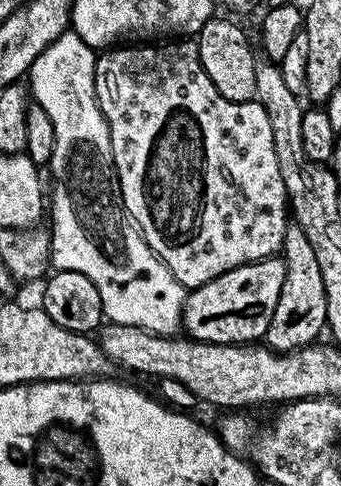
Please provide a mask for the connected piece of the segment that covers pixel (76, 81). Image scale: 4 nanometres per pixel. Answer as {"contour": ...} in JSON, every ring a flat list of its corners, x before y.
{"contour":[[68,29,59,39,52,41,52,45,48,45,44,49,44,53,40,53,40,57,36,57,36,61,30,66,28,72,29,94,32,96,33,102,38,103,43,107,44,112,48,113,48,118,52,121,52,128,55,133,55,144,52,145,52,153,48,164,48,171,50,171,51,177,54,178,54,192,52,192,51,195,49,192,48,195,48,219,50,215,51,221,49,220,49,222,52,224,50,227,50,261,54,271,75,271,76,273,84,273,84,277,88,277,88,281,92,281,92,285,96,285,96,289,100,293,103,316,105,316,109,322,139,327,145,331,150,331,153,335,174,337,179,334,180,328,182,327,182,306,186,304,188,291,187,288,183,287,180,281,174,279,173,273,162,264,161,259,155,255,154,250,146,243,142,232,134,226,133,222,131,222,127,216,126,206,122,203,122,194,118,188,118,175,114,171,110,126,102,115,102,110,98,104,98,98,96,97,96,85,94,84,95,58,95,48,89,47,76,32,72,29]]}

